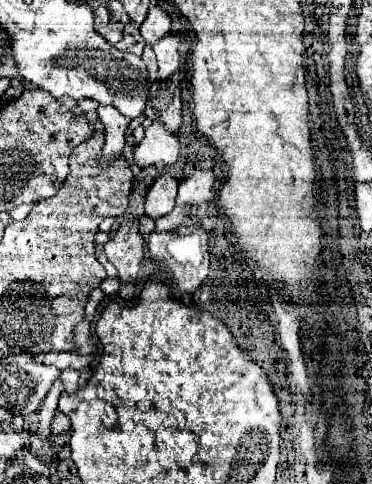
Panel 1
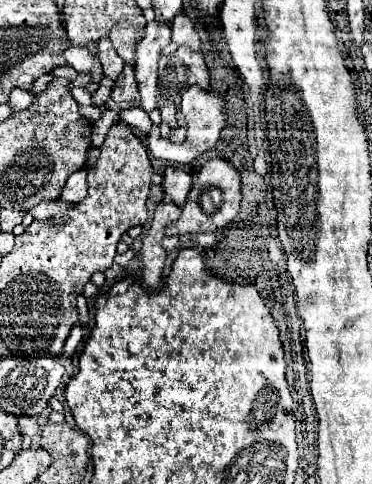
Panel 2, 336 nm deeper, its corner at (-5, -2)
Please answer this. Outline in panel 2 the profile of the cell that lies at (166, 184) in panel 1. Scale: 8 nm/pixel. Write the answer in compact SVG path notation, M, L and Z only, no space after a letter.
M166 167L162 189L170 201L174 201L176 205L184 205L190 193L190 187L192 187L192 177L186 171L178 167Z

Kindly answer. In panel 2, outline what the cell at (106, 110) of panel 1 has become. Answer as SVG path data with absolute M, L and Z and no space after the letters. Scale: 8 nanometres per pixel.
M150 21L146 25L146 37L138 43L136 49L136 81L140 87L140 99L136 105L150 113L152 109L164 109L164 119L174 119L176 105L170 101L164 101L160 105L158 97L158 83L156 83L156 71L158 71L158 59L164 47L170 43L170 23L164 21Z

